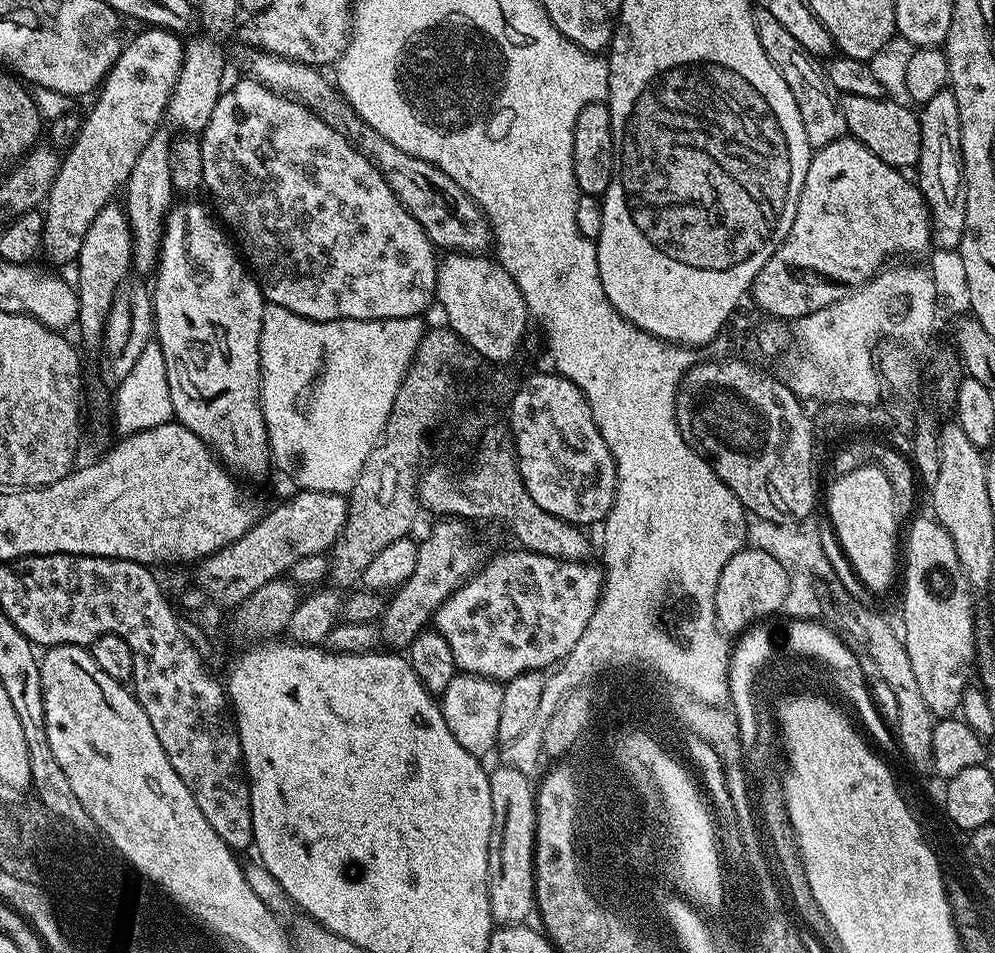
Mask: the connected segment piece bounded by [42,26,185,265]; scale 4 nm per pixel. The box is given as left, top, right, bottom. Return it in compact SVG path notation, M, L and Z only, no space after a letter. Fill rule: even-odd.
M145 27L142 31L133 38L132 41L125 43L120 50L120 56L112 63L112 68L108 71L108 75L104 78L104 83L99 89L98 95L95 97L96 105L83 117L80 132L76 138L71 141L70 147L72 149L67 153L63 153L60 169L58 170L57 177L54 178L53 186L50 188L46 207L43 209L44 214L44 247L42 249L43 255L48 255L47 263L52 264L68 264L71 265L75 261L77 254L82 250L82 238L86 238L86 230L90 230L90 222L94 222L94 218L98 218L98 210L102 210L110 203L113 203L116 191L123 189L128 183L130 178L130 170L134 170L134 162L138 162L138 154L142 154L142 150L146 150L146 146L150 142L150 138L155 136L158 129L165 123L166 113L168 110L168 103L172 97L174 86L180 77L182 70L182 62L184 61L184 45L185 41L181 39L177 33L169 32L164 28Z

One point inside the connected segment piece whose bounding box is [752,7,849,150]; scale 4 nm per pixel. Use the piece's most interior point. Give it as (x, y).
(818, 101)

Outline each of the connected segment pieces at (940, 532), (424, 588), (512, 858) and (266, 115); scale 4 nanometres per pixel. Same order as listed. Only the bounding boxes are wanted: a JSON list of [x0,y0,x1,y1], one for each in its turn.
[[902,519,976,718],[378,519,485,650],[488,766,536,925],[199,79,437,320]]

